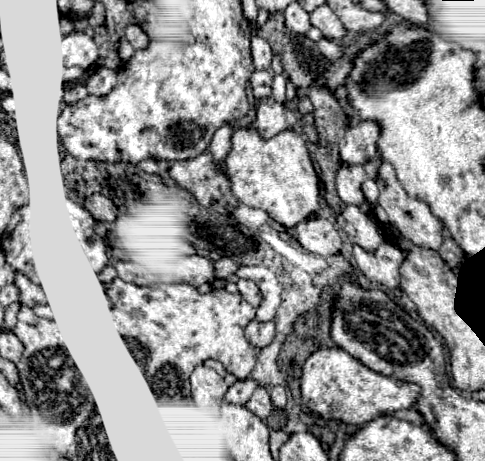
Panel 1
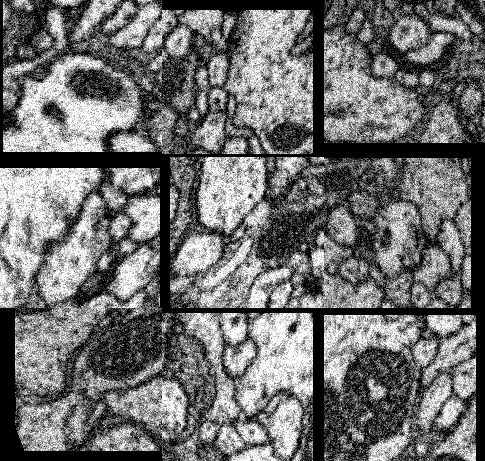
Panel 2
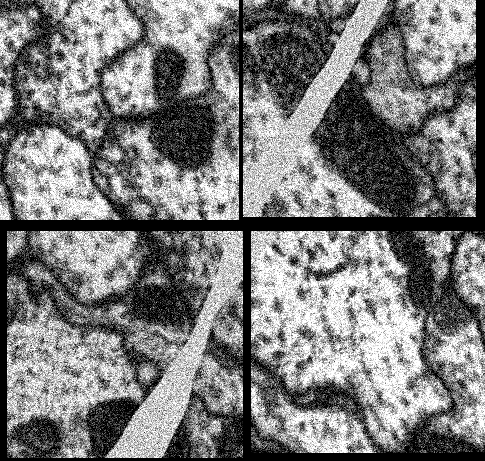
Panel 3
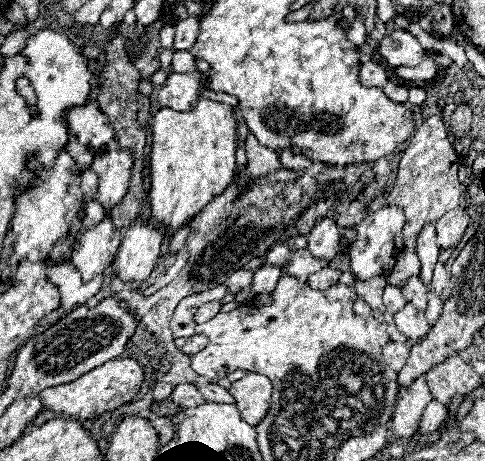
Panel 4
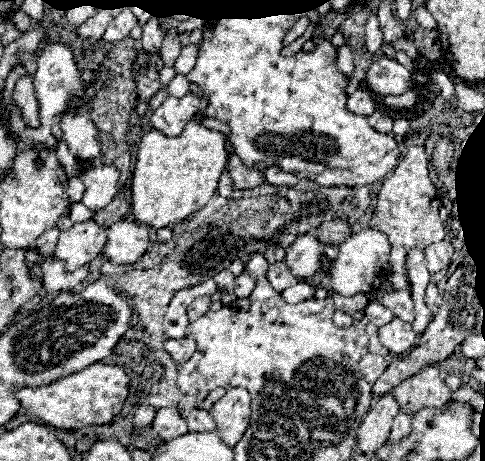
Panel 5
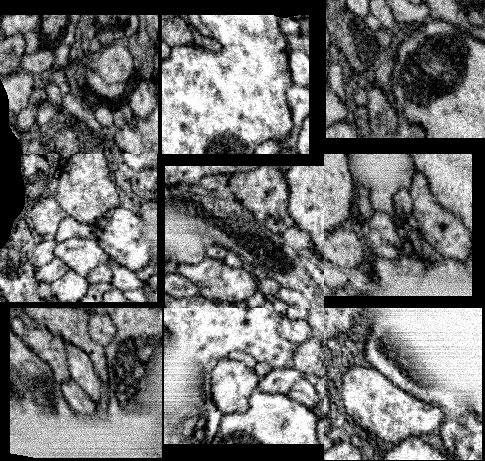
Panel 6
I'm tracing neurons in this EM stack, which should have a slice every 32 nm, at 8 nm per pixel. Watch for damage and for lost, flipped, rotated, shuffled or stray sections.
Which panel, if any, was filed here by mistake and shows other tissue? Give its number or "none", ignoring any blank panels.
3

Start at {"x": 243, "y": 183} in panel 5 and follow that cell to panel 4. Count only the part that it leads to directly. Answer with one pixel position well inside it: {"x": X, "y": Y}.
{"x": 258, "y": 159}

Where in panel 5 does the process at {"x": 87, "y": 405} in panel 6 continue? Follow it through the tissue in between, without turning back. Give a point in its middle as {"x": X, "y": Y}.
{"x": 399, "y": 426}

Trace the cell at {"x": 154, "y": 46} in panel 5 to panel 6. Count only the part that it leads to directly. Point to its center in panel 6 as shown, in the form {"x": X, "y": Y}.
{"x": 358, "y": 5}

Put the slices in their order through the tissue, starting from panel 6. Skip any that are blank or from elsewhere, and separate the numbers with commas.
6, 1, 2, 4, 5

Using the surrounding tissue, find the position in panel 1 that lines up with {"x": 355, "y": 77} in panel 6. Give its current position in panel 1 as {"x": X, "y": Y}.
{"x": 299, "y": 88}

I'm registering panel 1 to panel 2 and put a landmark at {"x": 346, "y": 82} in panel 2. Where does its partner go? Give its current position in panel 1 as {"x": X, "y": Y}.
{"x": 136, "y": 97}

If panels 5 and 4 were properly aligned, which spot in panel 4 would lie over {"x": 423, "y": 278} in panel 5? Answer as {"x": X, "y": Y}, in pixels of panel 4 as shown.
{"x": 432, "y": 258}

